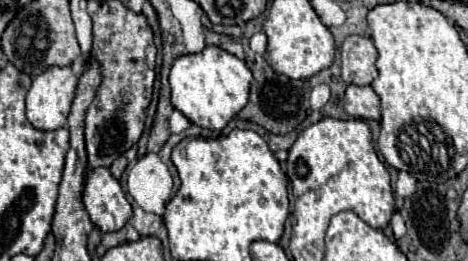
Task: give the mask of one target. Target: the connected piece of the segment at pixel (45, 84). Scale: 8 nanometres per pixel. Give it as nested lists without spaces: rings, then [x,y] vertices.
[[[52,66],[32,78],[32,88],[26,96],[26,118],[36,130],[52,132],[66,124],[72,100],[76,96],[78,78],[72,68]]]

